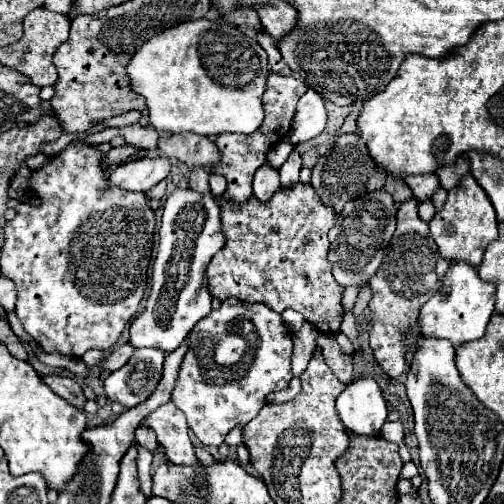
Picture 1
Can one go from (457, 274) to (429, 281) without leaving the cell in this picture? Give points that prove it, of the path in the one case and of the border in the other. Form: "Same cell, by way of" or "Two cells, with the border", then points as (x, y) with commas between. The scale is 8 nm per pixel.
Two cells, with the border (417, 326), (420, 309), (428, 302), (432, 295), (440, 291), (444, 275), (448, 272), (451, 264)

